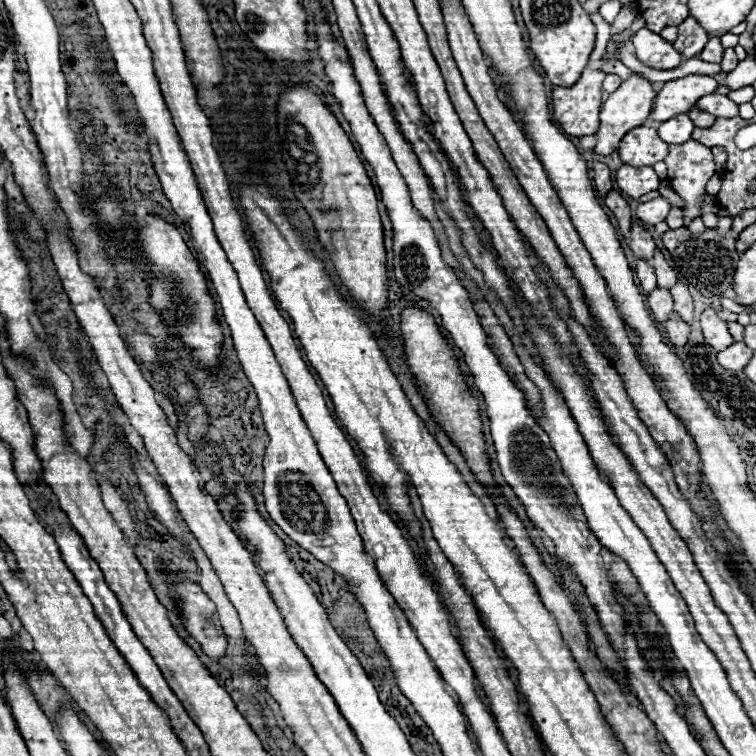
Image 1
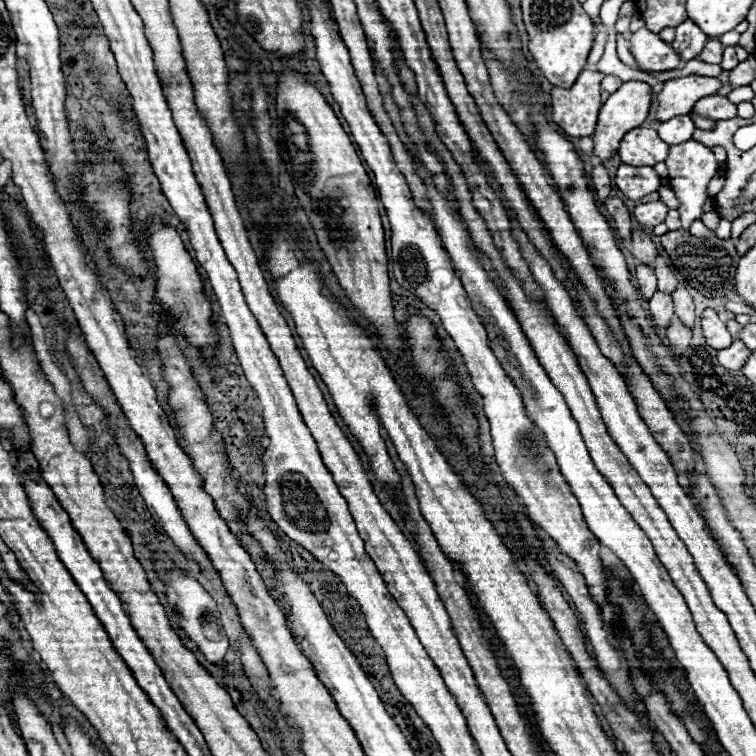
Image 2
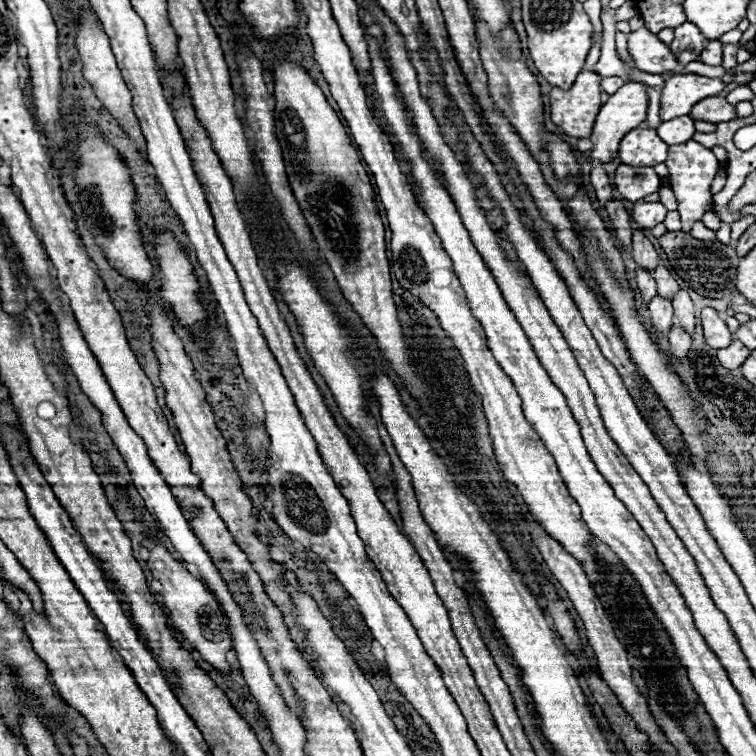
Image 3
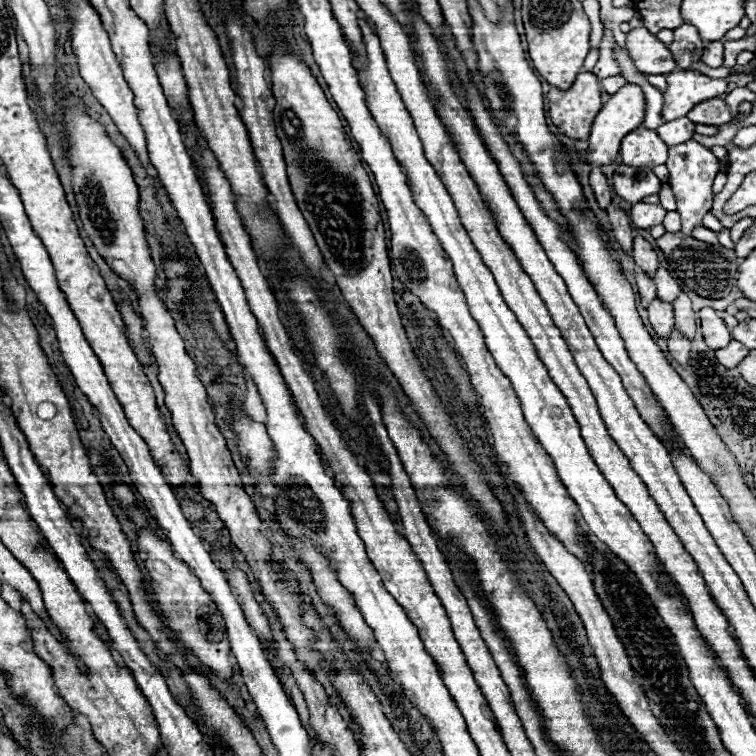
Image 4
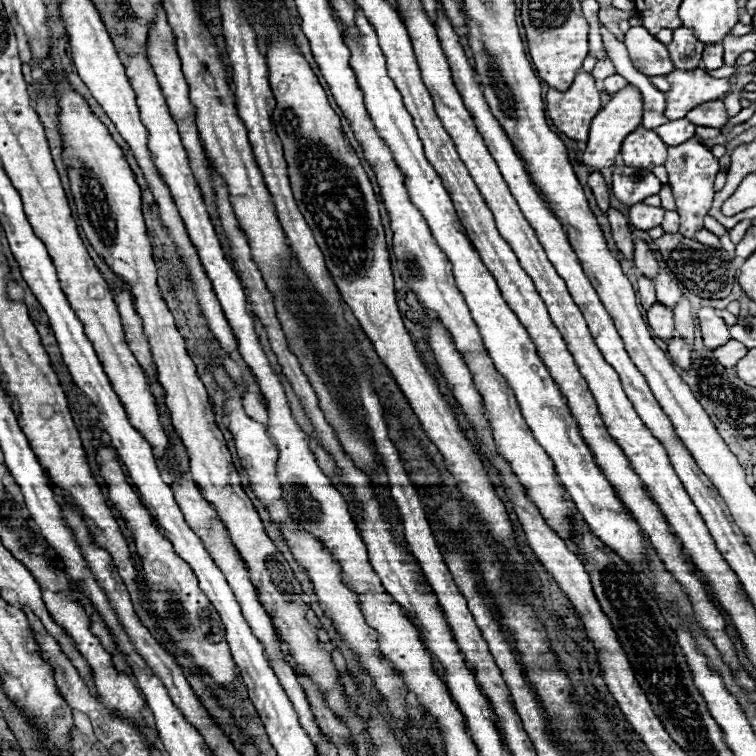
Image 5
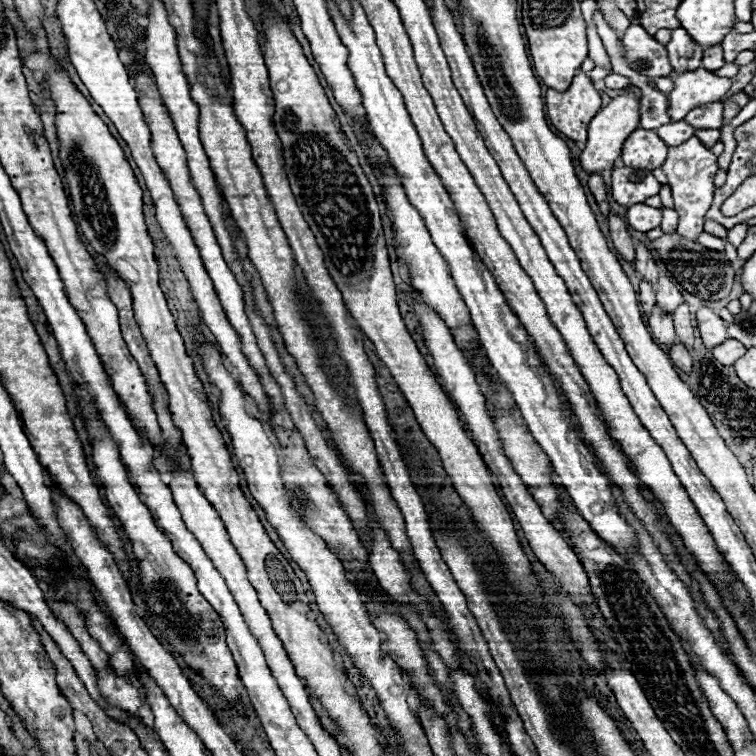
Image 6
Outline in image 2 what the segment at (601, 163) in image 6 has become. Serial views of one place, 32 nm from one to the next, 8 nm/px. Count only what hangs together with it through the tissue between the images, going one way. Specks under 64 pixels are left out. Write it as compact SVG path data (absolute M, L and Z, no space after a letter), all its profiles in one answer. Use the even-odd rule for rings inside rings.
M630 80L624 82L614 94L610 94L610 98L602 104L600 114L598 114L598 124L596 130L592 134L594 140L594 156L598 156L600 160L608 160L618 152L618 144L624 138L626 132L642 126L648 118L648 108L650 108L650 86L646 82L638 82L638 80Z

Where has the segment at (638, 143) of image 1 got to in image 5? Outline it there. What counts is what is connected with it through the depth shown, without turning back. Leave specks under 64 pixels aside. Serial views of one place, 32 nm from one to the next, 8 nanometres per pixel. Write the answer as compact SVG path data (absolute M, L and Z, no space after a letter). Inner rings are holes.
M636 128L622 142L622 162L632 168L654 170L666 160L666 144L656 136L654 130Z

